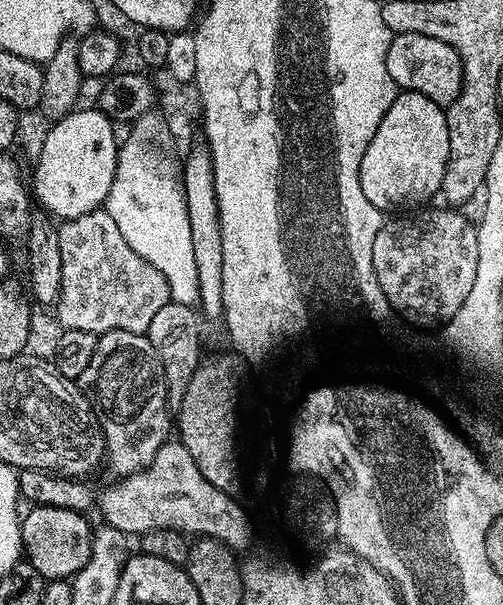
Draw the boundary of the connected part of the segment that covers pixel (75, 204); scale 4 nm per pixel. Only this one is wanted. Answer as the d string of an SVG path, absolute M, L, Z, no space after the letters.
M76 108L47 129L41 155L34 164L34 194L58 220L86 215L105 203L115 176L119 147L111 122L109 115L98 108Z

